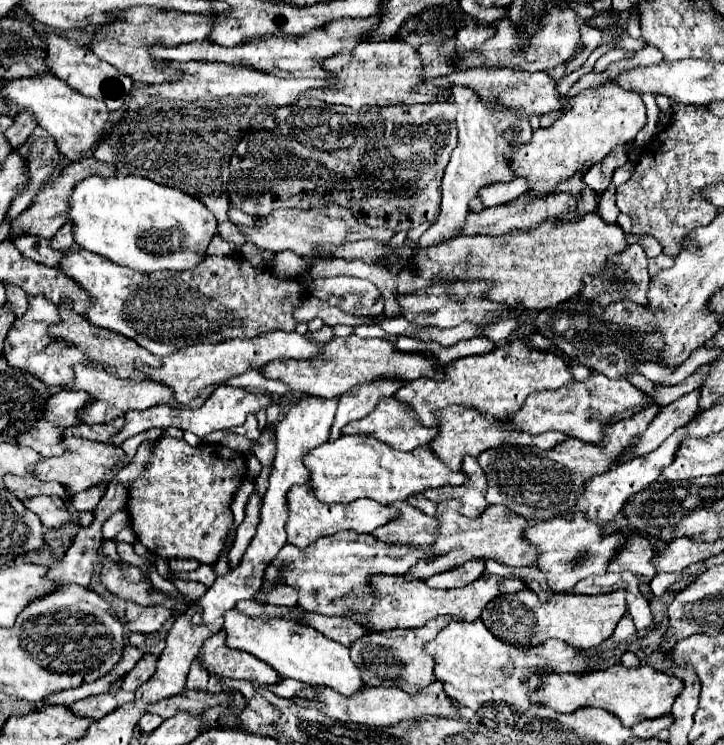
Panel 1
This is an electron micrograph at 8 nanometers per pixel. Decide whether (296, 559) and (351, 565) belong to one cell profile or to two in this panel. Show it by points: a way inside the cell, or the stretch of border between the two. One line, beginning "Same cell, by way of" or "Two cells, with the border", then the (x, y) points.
Same cell, by way of (322, 566)

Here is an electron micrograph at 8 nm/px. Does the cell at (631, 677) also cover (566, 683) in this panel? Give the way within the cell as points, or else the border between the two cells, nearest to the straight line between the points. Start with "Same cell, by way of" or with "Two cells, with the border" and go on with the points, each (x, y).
Same cell, by way of (599, 680)

